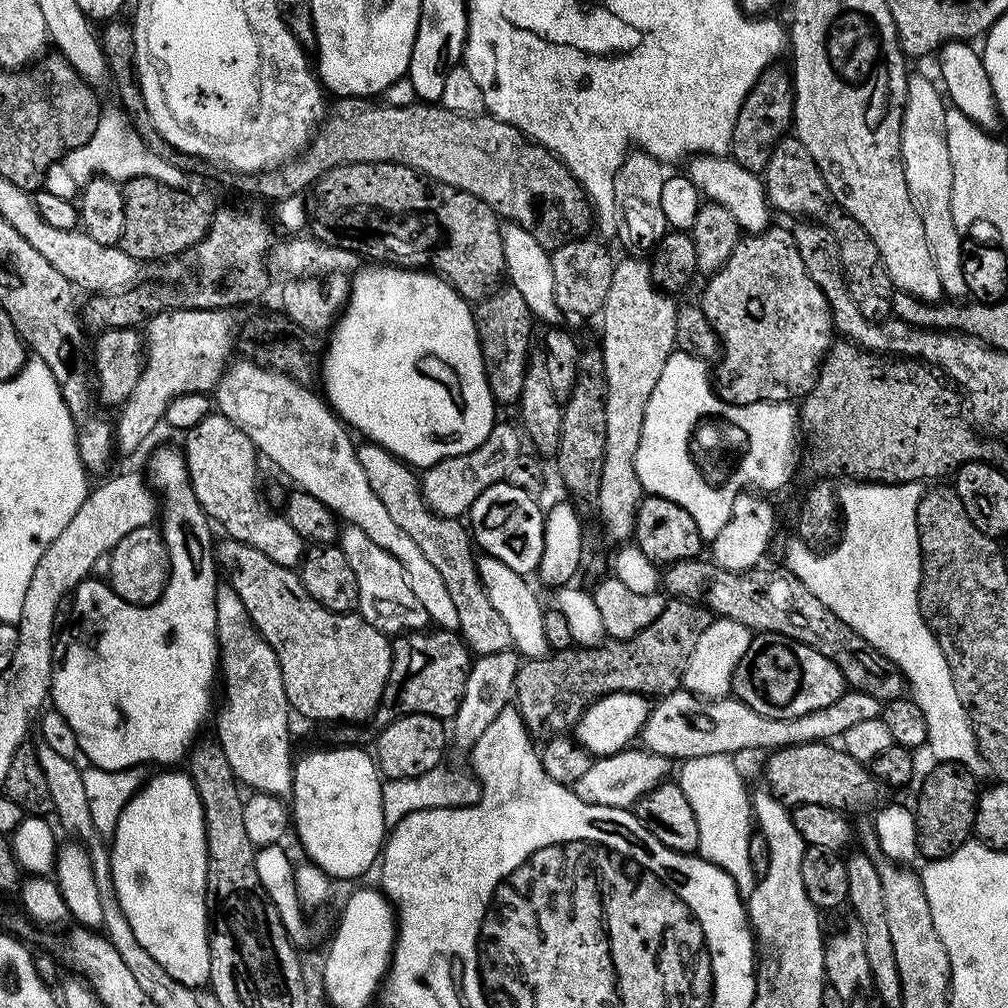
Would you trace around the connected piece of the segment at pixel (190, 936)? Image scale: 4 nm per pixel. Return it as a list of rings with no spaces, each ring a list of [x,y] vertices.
[[[187,771],[157,772],[130,798],[110,837],[114,890],[134,938],[170,978],[207,982],[210,946],[204,810]]]

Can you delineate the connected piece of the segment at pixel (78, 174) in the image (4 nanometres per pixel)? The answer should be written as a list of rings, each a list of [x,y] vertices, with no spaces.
[[[119,107],[116,108],[110,109],[109,112],[108,109],[101,111],[98,130],[94,130],[90,142],[75,148],[64,157],[62,162],[54,163],[47,168],[42,181],[46,192],[55,194],[58,198],[75,199],[80,186],[87,184],[93,174],[106,176],[109,180],[117,182],[123,182],[135,176],[149,176],[175,188],[185,183],[183,181],[186,179],[185,173],[176,165],[168,163],[163,155],[155,156],[140,141],[141,133],[133,127],[127,115]]]

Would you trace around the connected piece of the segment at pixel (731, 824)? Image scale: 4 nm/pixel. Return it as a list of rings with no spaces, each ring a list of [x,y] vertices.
[[[722,754],[685,759],[679,765],[678,783],[686,794],[686,802],[690,802],[690,810],[694,810],[694,818],[698,818],[699,855],[714,866],[726,870],[726,874],[734,878],[741,897],[747,898],[758,879],[758,872],[752,869],[752,856],[748,853],[748,847],[752,844],[752,832],[754,836],[754,817],[750,788],[744,785],[732,760],[735,759],[731,755]]]

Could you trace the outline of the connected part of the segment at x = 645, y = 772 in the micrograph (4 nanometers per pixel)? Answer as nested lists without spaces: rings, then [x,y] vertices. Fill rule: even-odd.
[[[629,746],[615,754],[593,759],[590,769],[578,778],[572,789],[587,804],[631,809],[650,789],[669,777],[672,766],[671,759],[651,754],[644,748]]]

